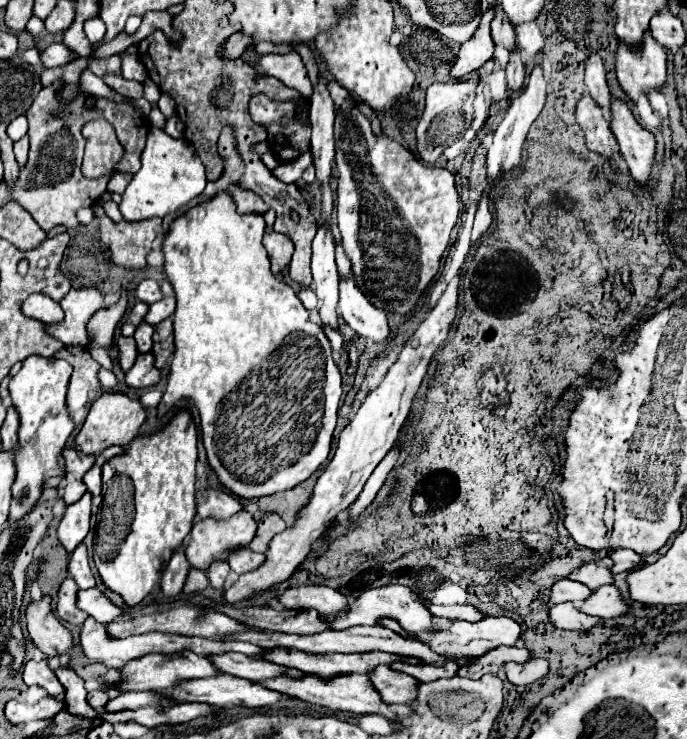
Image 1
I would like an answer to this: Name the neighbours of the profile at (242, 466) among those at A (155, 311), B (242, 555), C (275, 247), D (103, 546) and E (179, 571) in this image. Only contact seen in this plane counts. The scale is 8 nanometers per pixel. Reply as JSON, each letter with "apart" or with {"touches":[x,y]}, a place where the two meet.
{"A":{"touches":[175,306]},"B":"apart","C":{"touches":[267,255]},"D":{"touches":[178,410]},"E":"apart"}

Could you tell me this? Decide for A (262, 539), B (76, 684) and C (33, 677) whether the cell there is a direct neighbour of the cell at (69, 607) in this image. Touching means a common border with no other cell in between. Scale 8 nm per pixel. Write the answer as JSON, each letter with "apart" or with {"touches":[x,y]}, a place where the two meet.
{"A":"apart","B":"apart","C":"apart"}

